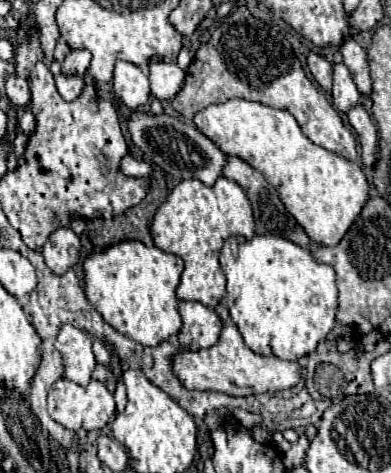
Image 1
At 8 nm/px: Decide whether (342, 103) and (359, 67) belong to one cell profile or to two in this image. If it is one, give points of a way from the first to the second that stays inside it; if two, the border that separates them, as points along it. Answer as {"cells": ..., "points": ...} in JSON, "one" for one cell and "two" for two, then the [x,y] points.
{"cells":"two","points":[[344,62],[344,65],[351,71],[352,79],[354,79],[354,83],[356,83],[356,87],[362,97]]}

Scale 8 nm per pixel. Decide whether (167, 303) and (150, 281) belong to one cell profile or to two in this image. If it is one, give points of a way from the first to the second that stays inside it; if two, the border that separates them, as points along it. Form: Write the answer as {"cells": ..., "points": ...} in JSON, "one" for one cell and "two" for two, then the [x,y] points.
{"cells":"one","points":[[161,290]]}

